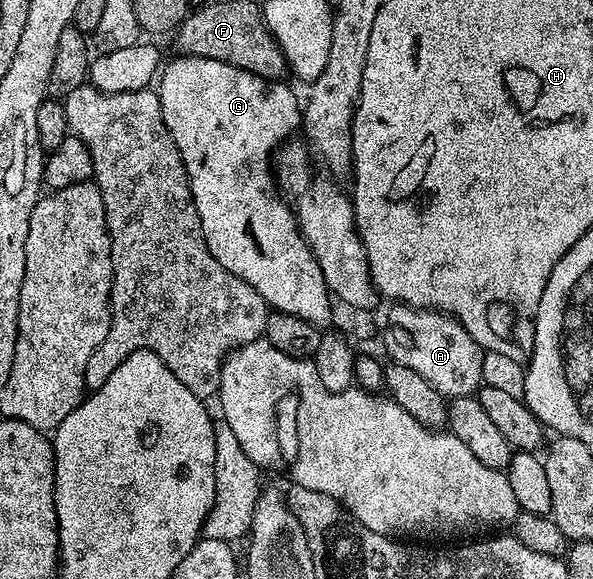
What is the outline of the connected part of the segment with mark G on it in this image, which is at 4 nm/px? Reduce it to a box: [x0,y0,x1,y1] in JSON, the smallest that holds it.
[158,56,334,328]

